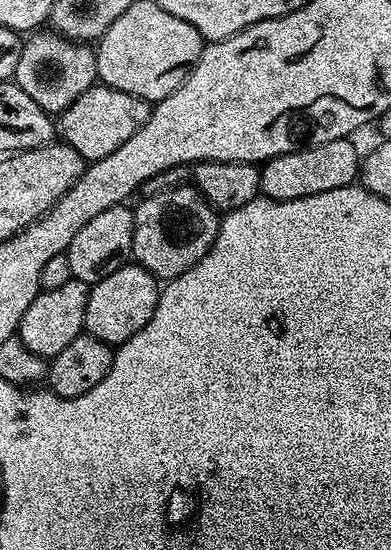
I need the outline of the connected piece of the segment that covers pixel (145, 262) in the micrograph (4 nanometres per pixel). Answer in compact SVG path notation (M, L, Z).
M192 185L189 186L169 190L166 194L153 194L135 206L133 219L137 225L137 231L133 237L132 257L135 259L136 265L150 270L153 277L158 280L178 278L180 274L187 272L199 260L203 260L203 256L213 247L213 242L217 239L218 215L207 199Z

